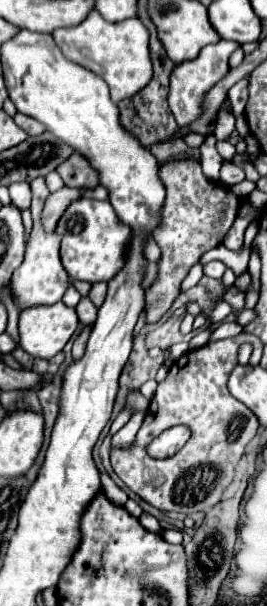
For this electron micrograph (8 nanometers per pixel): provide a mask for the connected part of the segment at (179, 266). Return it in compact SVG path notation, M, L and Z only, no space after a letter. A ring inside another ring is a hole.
M194 160L164 164L158 176L166 188L162 218L154 230L154 240L160 246L162 256L158 260L158 276L146 290L146 324L158 322L170 310L170 306L180 294L180 284L188 276L188 270L202 258L204 252L216 248L222 242L232 222L238 218L242 206L240 196L236 196L220 182L208 180L202 174L200 164Z

